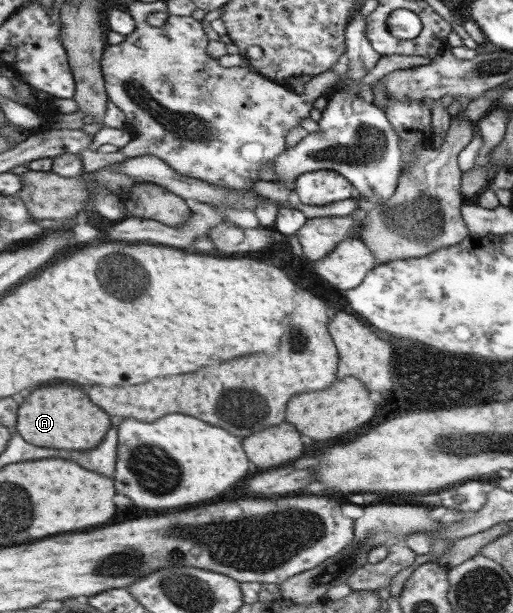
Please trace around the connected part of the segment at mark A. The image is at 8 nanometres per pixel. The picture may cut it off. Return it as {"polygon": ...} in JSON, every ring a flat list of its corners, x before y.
{"polygon":[[64,383,32,391,18,405,18,417,16,417,16,433,24,441,36,447,60,447,76,451,96,447,96,443,100,443,100,439,104,437,108,425,110,419,102,409,92,405,80,389]]}

